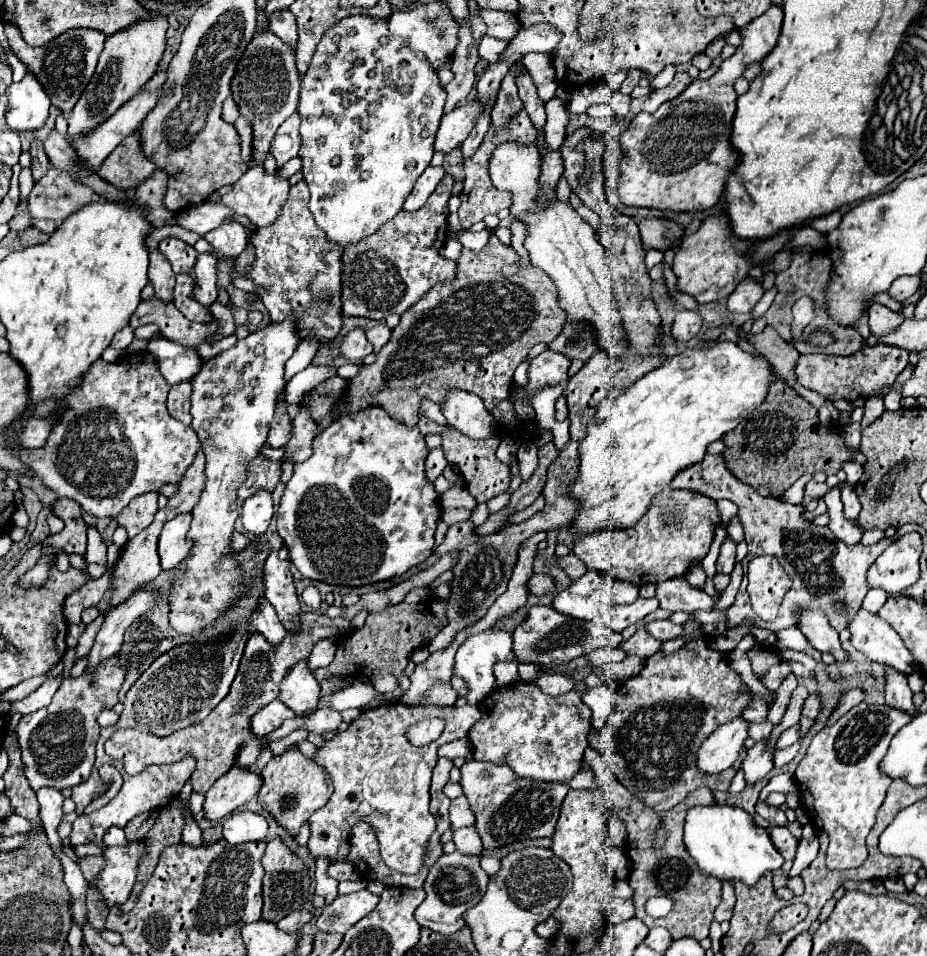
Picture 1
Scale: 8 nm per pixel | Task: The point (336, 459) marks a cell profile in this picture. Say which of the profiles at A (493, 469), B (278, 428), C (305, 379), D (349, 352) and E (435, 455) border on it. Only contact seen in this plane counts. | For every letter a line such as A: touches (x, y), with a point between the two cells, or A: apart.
A: touches (419, 430)
B: apart
C: apart
D: apart
E: touches (424, 469)

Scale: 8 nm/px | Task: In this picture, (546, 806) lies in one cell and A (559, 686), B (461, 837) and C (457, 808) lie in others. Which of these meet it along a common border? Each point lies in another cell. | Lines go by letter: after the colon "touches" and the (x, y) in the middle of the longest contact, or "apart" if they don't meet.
A: apart
B: touches (479, 838)
C: touches (470, 808)

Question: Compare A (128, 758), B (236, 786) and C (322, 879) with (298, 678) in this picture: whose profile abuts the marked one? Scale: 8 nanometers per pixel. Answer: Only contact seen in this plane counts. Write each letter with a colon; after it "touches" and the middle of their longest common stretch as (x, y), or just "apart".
A: touches (287, 673)
B: apart
C: apart

